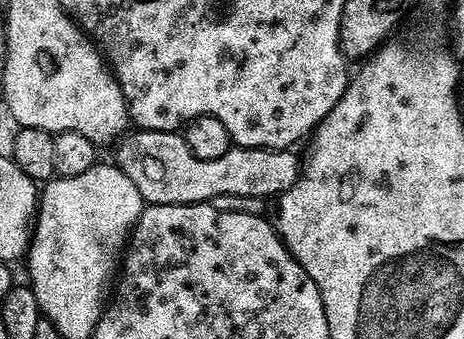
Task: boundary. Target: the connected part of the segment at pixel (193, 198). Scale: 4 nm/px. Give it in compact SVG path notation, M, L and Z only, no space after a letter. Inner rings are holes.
M140 130L139 135L132 134L122 144L119 151L118 170L125 174L137 185L137 189L143 195L148 204L154 205L181 205L182 203L210 204L217 197L257 197L270 200L278 197L284 191L288 191L295 184L301 174L301 159L294 154L294 150L286 151L248 151L245 147L235 147L225 157L217 161L201 161L189 149L186 138L182 134L170 131L145 131Z

